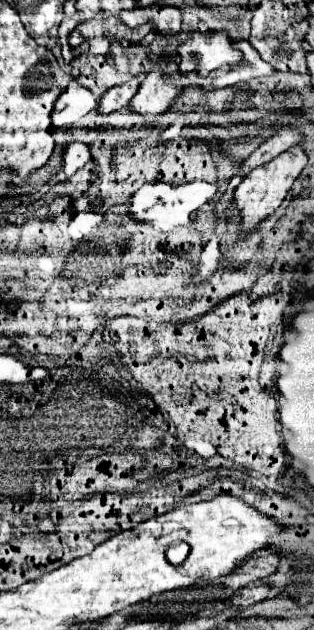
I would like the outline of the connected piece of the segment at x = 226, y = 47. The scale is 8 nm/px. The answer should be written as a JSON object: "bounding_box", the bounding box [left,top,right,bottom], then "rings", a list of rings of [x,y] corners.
{"bounding_box":[177,31,241,75],"rings":[[[225,31],[193,33],[177,47],[177,53],[181,57],[179,69],[183,73],[199,71],[201,75],[207,75],[223,65],[241,63],[241,51],[231,47],[231,39]]]}

